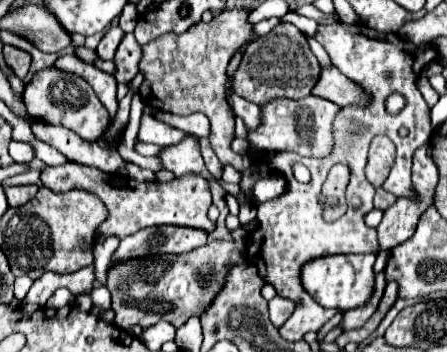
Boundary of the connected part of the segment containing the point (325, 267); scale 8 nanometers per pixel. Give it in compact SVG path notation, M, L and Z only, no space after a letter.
M341 254L341 256L323 256L311 260L301 270L301 282L307 292L325 308L353 310L369 302L375 290L375 256L373 254Z

